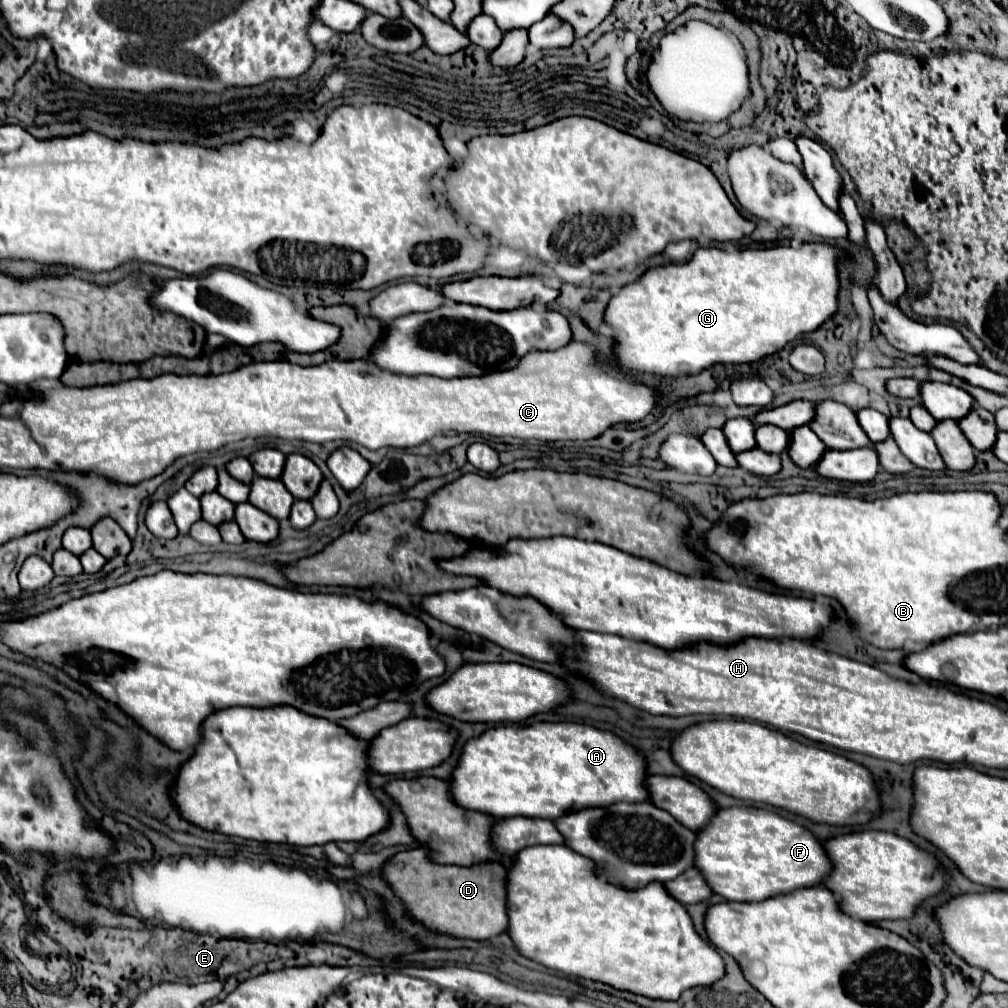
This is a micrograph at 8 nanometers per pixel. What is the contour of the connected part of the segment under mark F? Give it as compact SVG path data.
M722 808L712 818L710 826L698 832L698 840L694 842L696 850L696 866L706 876L712 890L726 900L736 902L762 902L774 898L778 894L794 892L798 888L820 886L832 874L832 862L824 848L824 842L812 834L808 828L800 826L794 820L780 816L778 812L770 812L766 808Z

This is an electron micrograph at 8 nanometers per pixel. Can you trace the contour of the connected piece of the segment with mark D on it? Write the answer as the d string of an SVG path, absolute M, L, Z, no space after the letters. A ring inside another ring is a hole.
M418 846L392 856L384 864L382 876L406 902L410 914L432 930L472 940L488 940L508 930L506 914L508 868L500 862L476 864L470 868L438 864L430 858L428 848Z

